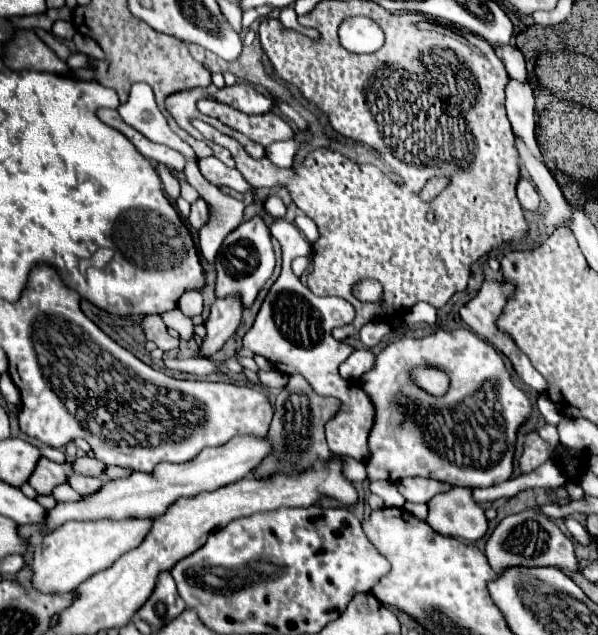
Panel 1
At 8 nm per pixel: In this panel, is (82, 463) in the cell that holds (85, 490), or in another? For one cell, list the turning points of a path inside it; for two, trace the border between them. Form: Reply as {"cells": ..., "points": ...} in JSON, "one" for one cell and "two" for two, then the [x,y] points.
{"cells":"two","points":[[70,472],[78,473],[79,475],[89,477],[103,476]]}

